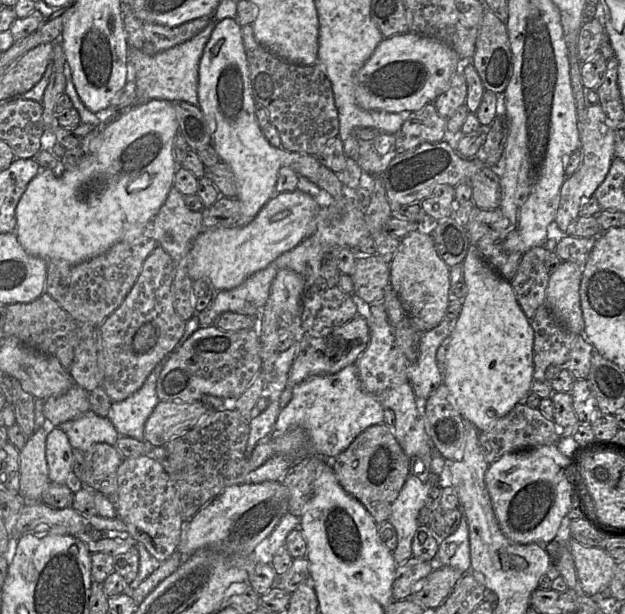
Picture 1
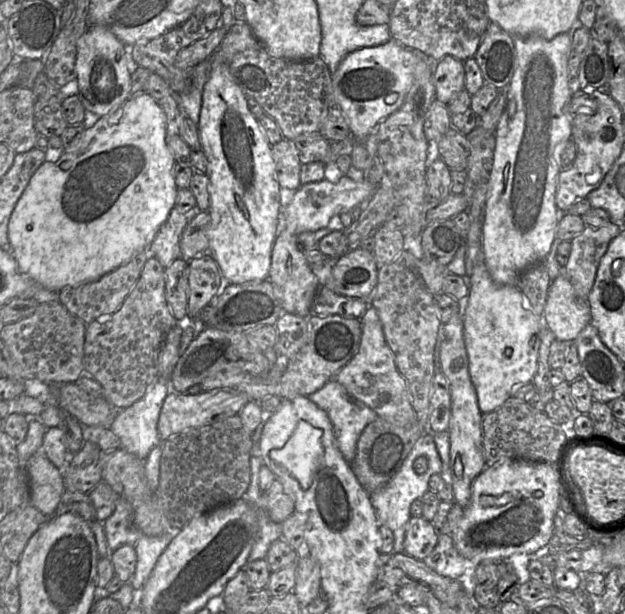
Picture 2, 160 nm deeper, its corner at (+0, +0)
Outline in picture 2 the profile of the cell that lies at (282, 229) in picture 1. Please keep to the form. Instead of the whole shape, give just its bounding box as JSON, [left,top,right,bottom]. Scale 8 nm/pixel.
[278,175,376,234]

